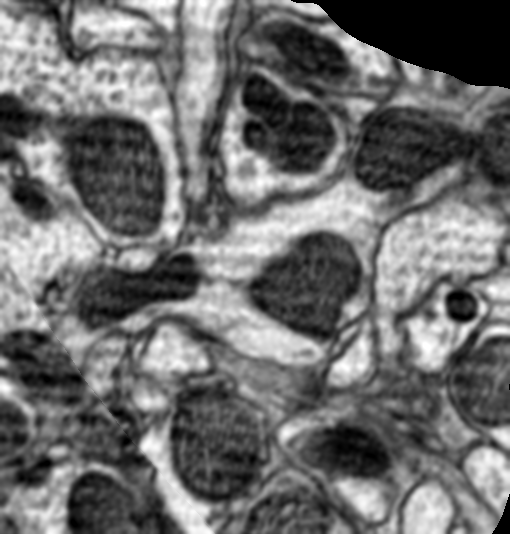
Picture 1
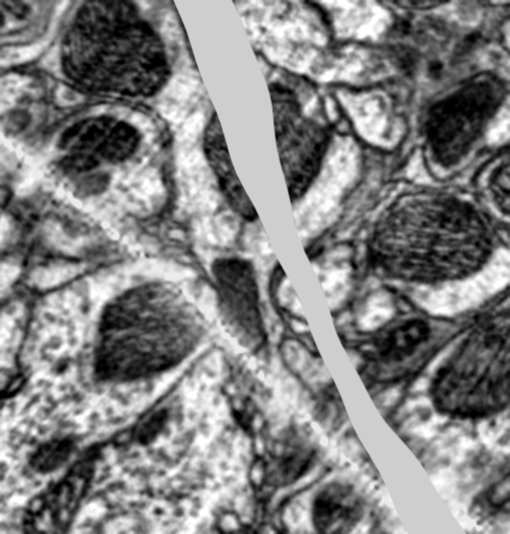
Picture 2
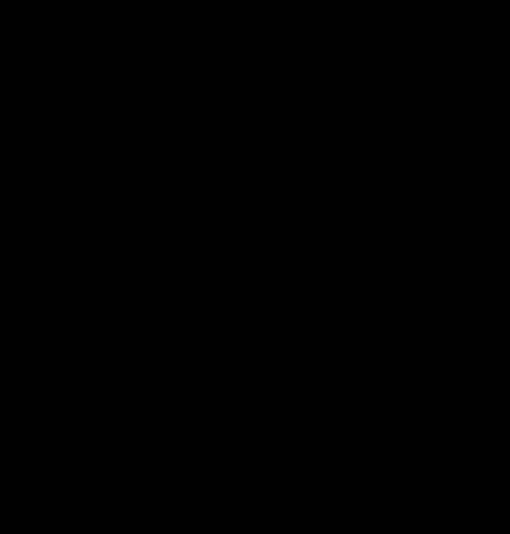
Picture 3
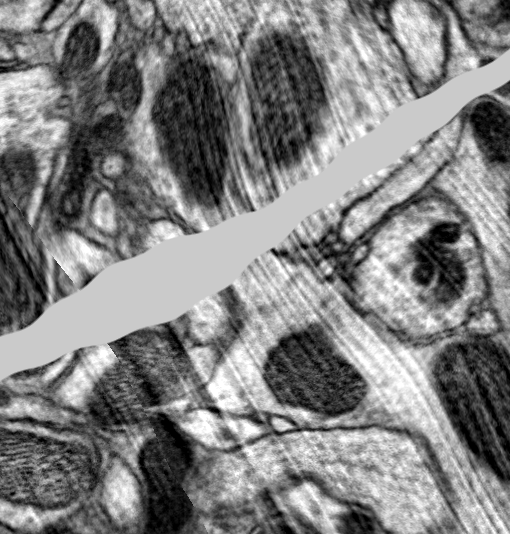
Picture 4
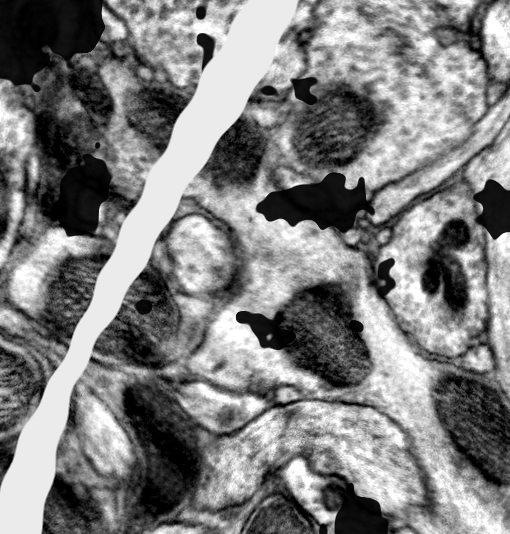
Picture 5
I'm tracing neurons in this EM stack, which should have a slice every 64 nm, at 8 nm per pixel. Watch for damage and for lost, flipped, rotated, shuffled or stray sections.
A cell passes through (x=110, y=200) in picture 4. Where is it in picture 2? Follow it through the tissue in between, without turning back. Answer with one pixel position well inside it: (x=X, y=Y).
(x=374, y=312)

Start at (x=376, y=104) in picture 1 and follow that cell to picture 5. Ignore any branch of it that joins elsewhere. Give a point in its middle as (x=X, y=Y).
(x=480, y=360)

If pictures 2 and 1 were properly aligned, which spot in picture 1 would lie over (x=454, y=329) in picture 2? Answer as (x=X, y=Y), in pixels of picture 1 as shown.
(x=145, y=482)

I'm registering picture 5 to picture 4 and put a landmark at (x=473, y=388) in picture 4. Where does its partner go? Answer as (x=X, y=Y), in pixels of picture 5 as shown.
(x=464, y=411)

